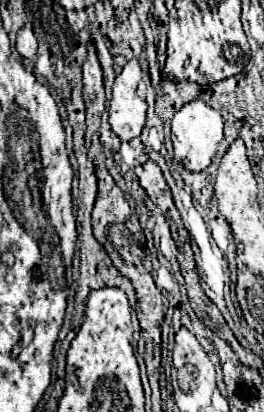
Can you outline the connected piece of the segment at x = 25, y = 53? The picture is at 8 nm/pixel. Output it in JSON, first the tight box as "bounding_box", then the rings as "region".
{"bounding_box":[16,25,38,57],"region":[[[24,25],[16,37],[16,51],[20,53],[20,57],[34,57],[36,49],[38,49],[38,41],[32,33],[32,27]]]}

